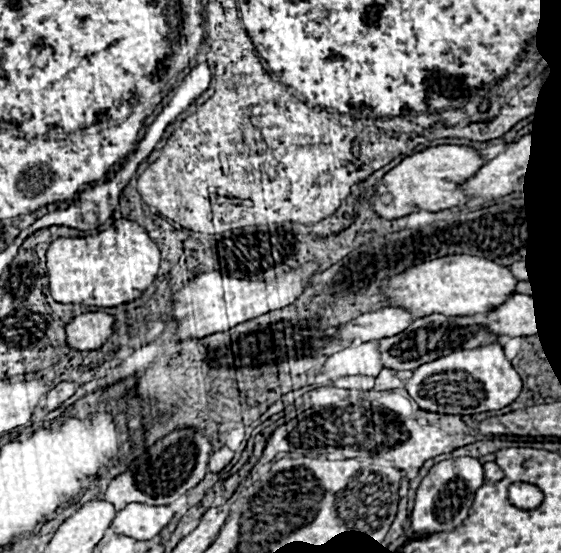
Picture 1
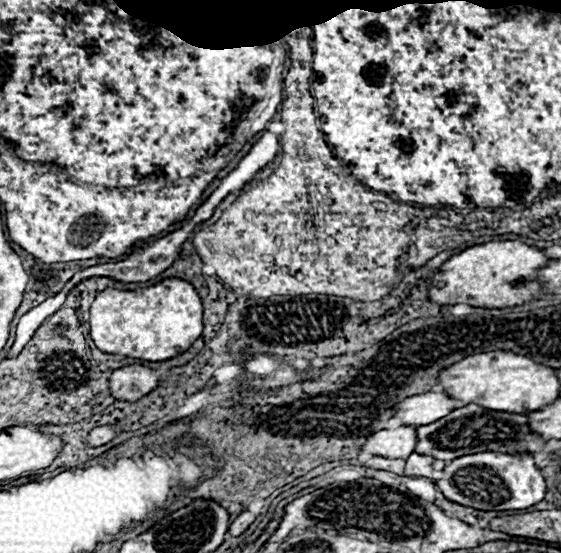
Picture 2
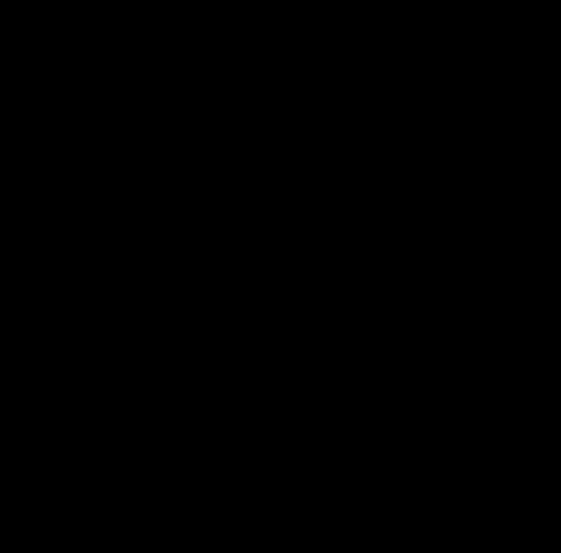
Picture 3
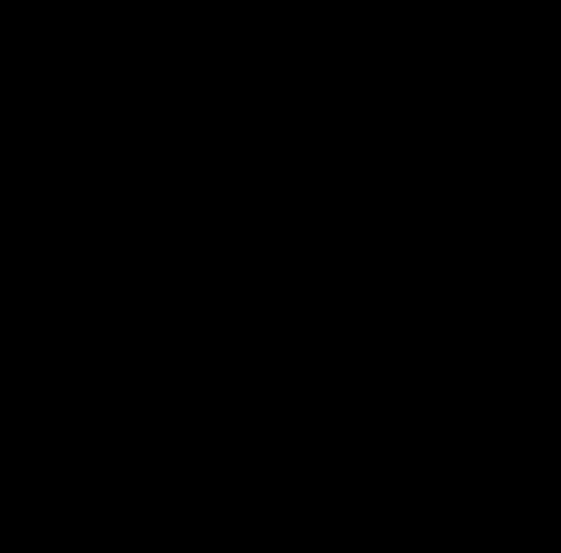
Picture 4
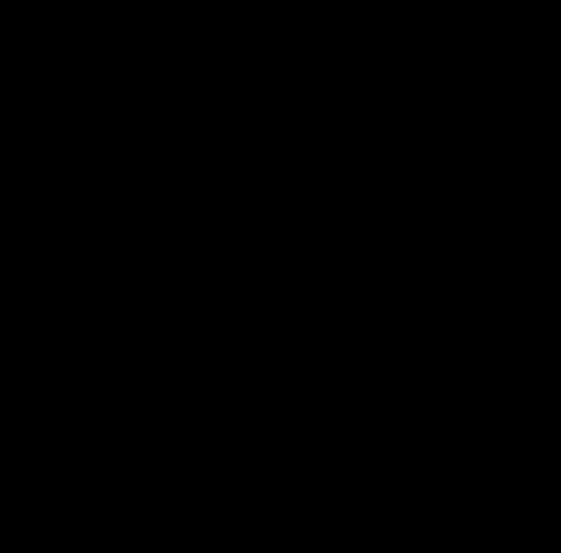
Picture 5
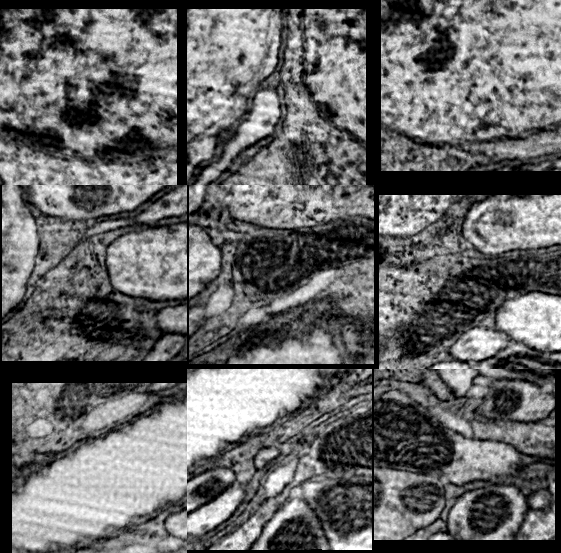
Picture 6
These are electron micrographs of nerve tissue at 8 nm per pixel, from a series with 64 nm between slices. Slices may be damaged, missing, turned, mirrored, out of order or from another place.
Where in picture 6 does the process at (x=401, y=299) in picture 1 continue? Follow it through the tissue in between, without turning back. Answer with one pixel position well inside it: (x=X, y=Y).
(x=547, y=323)

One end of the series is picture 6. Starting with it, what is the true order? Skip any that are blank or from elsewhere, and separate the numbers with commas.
6, 2, 1

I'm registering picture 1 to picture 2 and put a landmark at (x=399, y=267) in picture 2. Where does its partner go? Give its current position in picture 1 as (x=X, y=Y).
(x=348, y=183)

